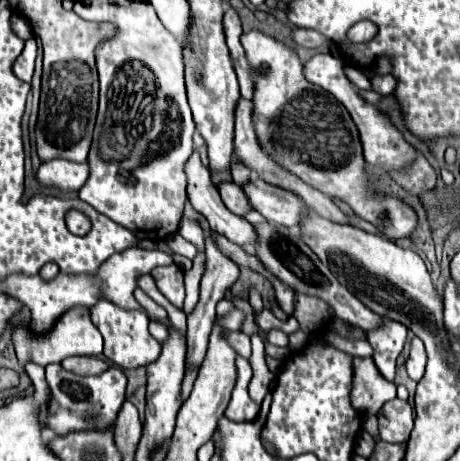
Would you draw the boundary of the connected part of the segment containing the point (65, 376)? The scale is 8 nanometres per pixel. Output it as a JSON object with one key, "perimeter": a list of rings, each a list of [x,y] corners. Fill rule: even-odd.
{"perimeter":[[[49,364],[45,368],[51,400],[47,402],[47,428],[59,436],[67,436],[75,430],[103,430],[115,424],[117,412],[125,400],[127,378],[119,368],[109,368],[99,376],[77,376],[63,370],[61,364]],[[97,414],[97,420],[95,420]]]}

